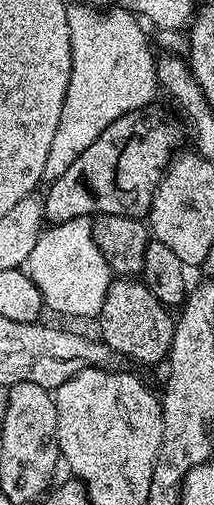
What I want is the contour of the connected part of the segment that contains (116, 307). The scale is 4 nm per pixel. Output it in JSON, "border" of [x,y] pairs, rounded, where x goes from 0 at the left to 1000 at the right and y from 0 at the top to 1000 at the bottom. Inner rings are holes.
{"border":[[[547,550],[514,560],[481,590],[463,640],[467,671],[514,699],[547,703],[551,697],[603,713],[682,713],[696,721],[734,721],[748,713],[757,719],[785,707],[808,669],[813,628],[654,552]]]}

